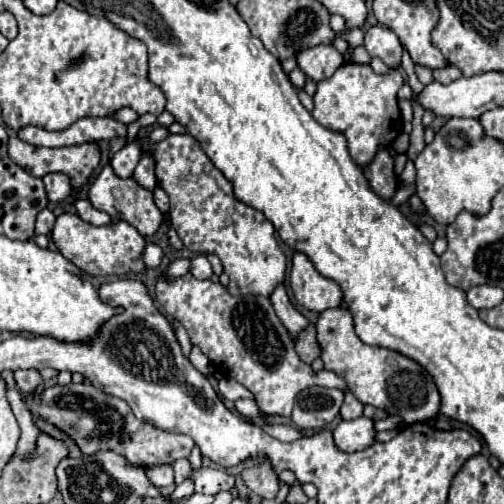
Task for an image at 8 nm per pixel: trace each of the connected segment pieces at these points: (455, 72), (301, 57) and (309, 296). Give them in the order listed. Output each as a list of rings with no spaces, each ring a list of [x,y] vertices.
[[[448,66],[444,69],[436,69],[433,71],[433,78],[440,83],[447,84],[462,76],[462,73],[455,66]]]
[[[315,45],[297,55],[297,65],[315,83],[329,79],[329,75],[333,75],[343,63],[343,55],[333,45]]]
[[[297,251],[293,255],[293,267],[289,279],[297,303],[311,311],[321,313],[329,307],[337,307],[343,299],[339,285],[333,279],[323,277],[305,253]]]

